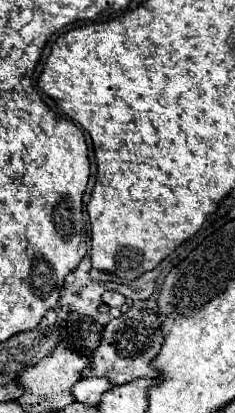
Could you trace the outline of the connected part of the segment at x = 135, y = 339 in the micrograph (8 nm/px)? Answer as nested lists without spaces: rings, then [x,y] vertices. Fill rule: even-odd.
[[[128,309],[120,317],[112,319],[104,327],[102,343],[92,355],[92,367],[86,369],[84,377],[110,377],[114,385],[130,383],[136,377],[158,377],[158,369],[152,367],[152,361],[160,353],[164,343],[164,335],[160,329],[158,313],[144,311],[144,309]],[[120,337],[120,339],[118,339]]]

